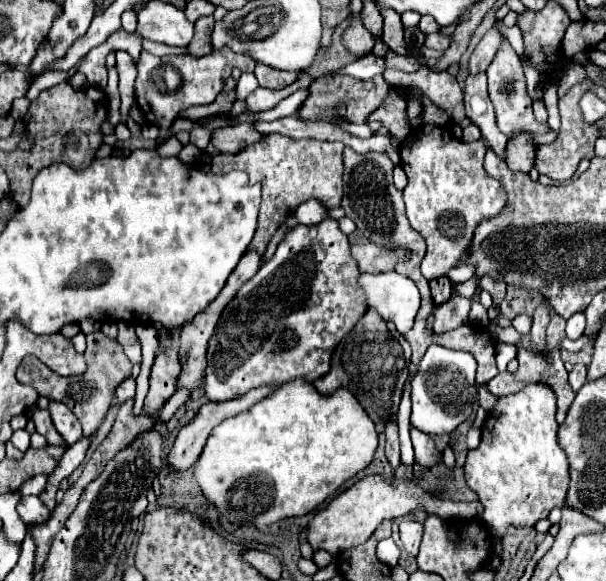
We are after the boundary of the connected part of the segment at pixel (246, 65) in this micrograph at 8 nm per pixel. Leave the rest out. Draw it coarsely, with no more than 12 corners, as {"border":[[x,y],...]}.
{"border":[[141,53],[137,103],[169,137],[191,105],[213,103],[233,67],[253,59]]}

